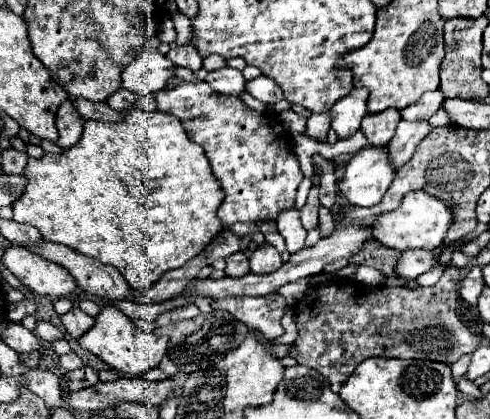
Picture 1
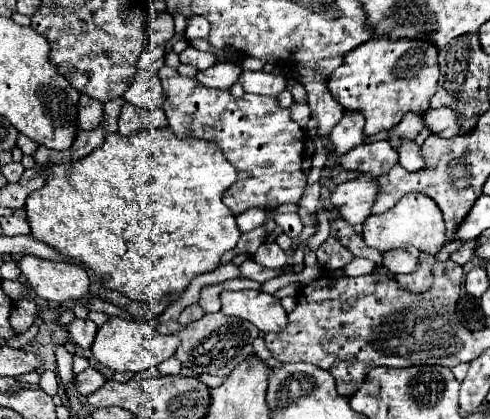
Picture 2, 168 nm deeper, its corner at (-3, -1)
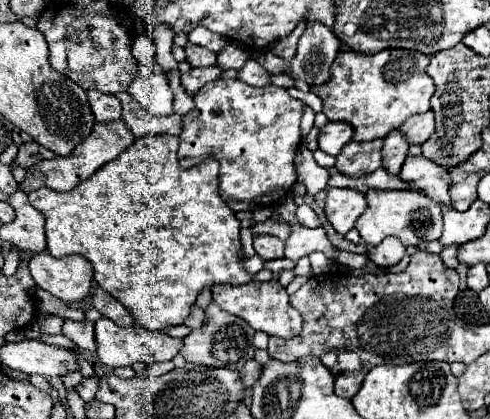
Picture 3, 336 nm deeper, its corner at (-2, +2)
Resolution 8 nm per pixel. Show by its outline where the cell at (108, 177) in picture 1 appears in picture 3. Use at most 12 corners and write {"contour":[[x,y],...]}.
{"contour":[[139,137],[29,203],[151,331],[243,285],[217,159]]}

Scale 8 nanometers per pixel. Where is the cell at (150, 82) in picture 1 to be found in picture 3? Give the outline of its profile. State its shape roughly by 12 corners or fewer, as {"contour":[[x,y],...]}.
{"contour":[[165,73],[137,77],[127,91],[153,115],[173,113]]}

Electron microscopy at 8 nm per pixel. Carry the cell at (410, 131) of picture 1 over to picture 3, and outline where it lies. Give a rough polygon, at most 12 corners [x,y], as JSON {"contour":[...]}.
{"contour":[[383,139],[349,141],[337,155],[345,175],[381,167]]}

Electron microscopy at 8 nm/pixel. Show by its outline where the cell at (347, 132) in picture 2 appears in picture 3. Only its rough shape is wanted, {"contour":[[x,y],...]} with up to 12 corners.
{"contour":[[345,121],[327,123],[319,131],[319,149],[339,155],[353,137]]}

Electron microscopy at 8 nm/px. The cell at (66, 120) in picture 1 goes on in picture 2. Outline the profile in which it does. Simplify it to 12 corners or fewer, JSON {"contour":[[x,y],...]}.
{"contour":[[82,96],[78,126],[94,130],[102,124],[104,104]]}

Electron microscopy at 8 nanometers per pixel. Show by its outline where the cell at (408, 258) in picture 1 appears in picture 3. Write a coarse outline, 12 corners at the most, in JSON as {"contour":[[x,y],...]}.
{"contour":[[383,239],[367,257],[379,267],[397,265],[405,255],[399,239]]}

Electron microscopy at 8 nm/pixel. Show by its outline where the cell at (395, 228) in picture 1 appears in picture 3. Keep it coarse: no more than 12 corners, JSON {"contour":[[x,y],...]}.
{"contour":[[369,191],[355,229],[371,247],[441,237],[441,207],[421,191]]}

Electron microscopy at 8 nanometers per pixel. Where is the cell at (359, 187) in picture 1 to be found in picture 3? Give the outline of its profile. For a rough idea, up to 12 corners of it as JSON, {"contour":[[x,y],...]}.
{"contour":[[329,189],[325,215],[345,235],[365,213],[367,199],[355,189]]}

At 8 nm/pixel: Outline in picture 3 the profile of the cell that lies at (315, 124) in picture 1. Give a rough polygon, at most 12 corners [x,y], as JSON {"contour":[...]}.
{"contour":[[321,23],[301,35],[285,73],[327,83],[339,39]]}

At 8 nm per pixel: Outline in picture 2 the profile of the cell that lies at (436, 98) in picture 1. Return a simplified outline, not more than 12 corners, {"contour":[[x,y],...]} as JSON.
{"contour":[[406,114],[398,126],[370,136],[398,150],[424,128],[422,114]]}

